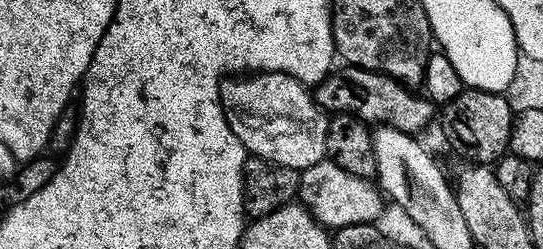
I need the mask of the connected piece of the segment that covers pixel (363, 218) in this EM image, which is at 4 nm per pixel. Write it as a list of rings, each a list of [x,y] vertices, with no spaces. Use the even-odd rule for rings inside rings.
[[[320,160],[315,162],[315,166],[300,169],[300,173],[301,181],[297,191],[300,203],[317,217],[324,228],[336,230],[352,224],[372,224],[385,211],[383,193],[372,179],[347,174],[347,170],[343,170],[343,166],[333,160]]]

